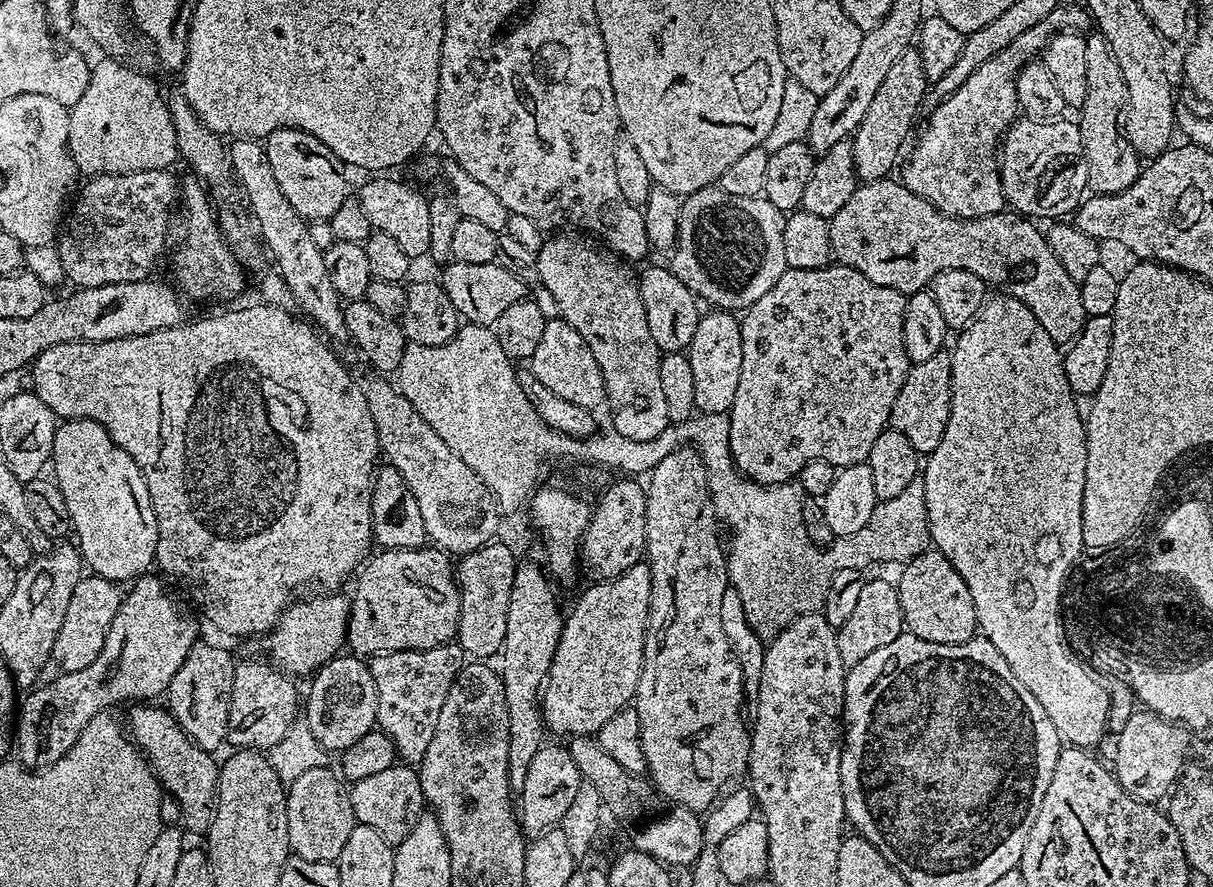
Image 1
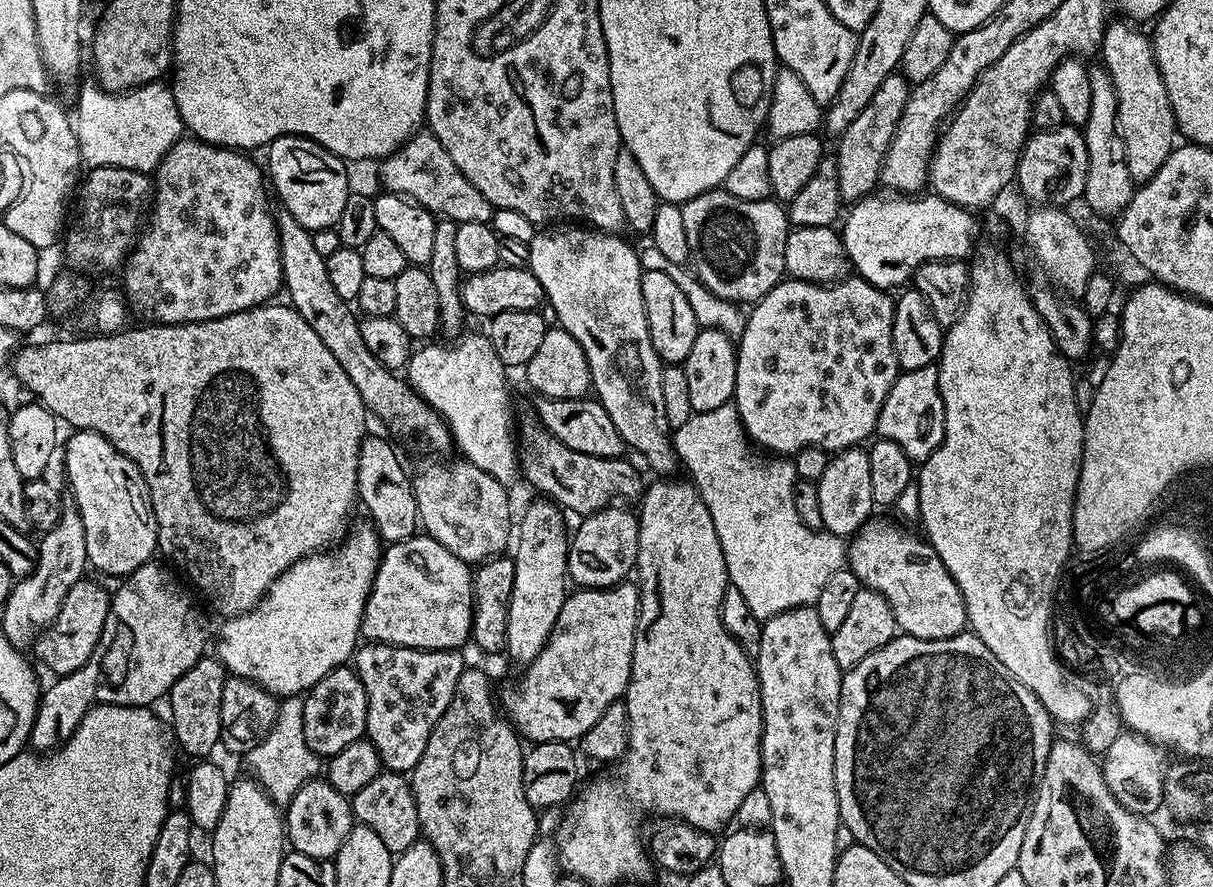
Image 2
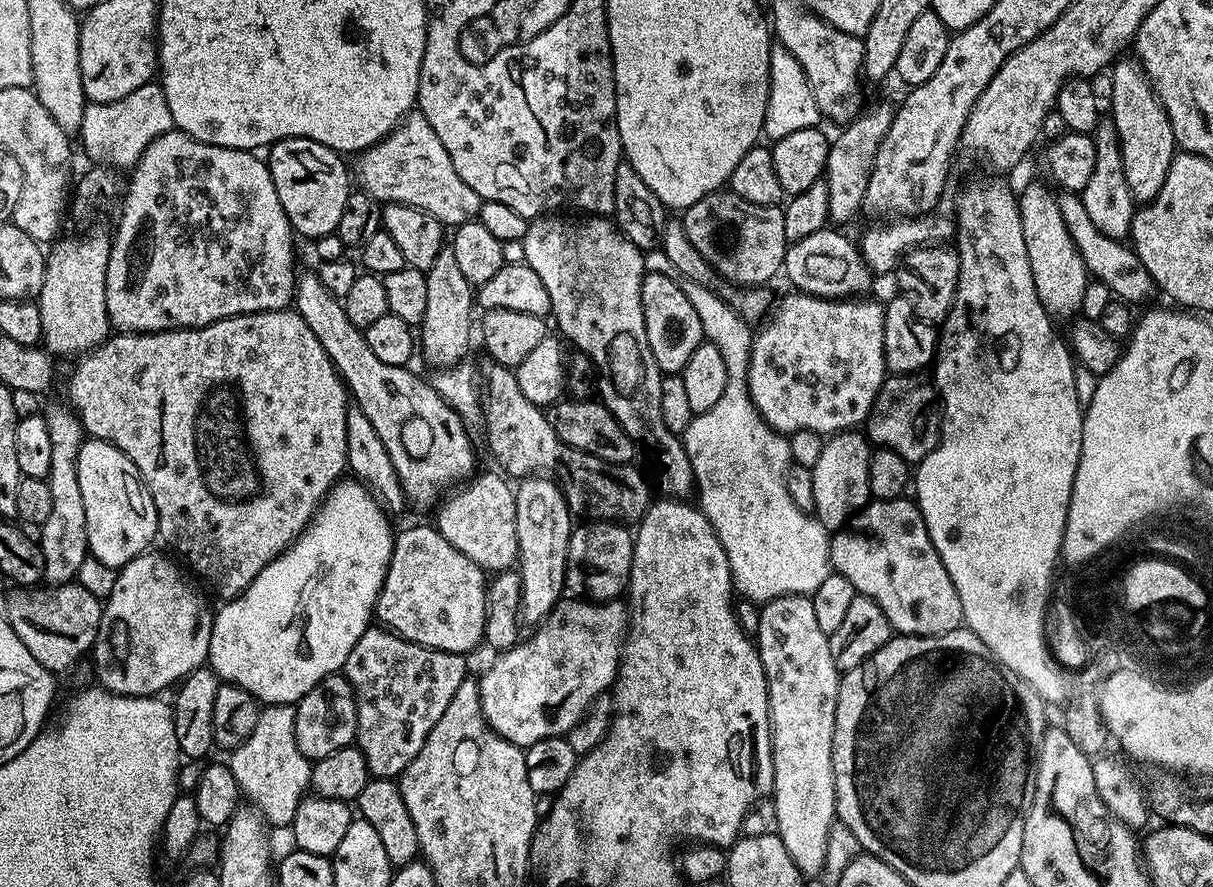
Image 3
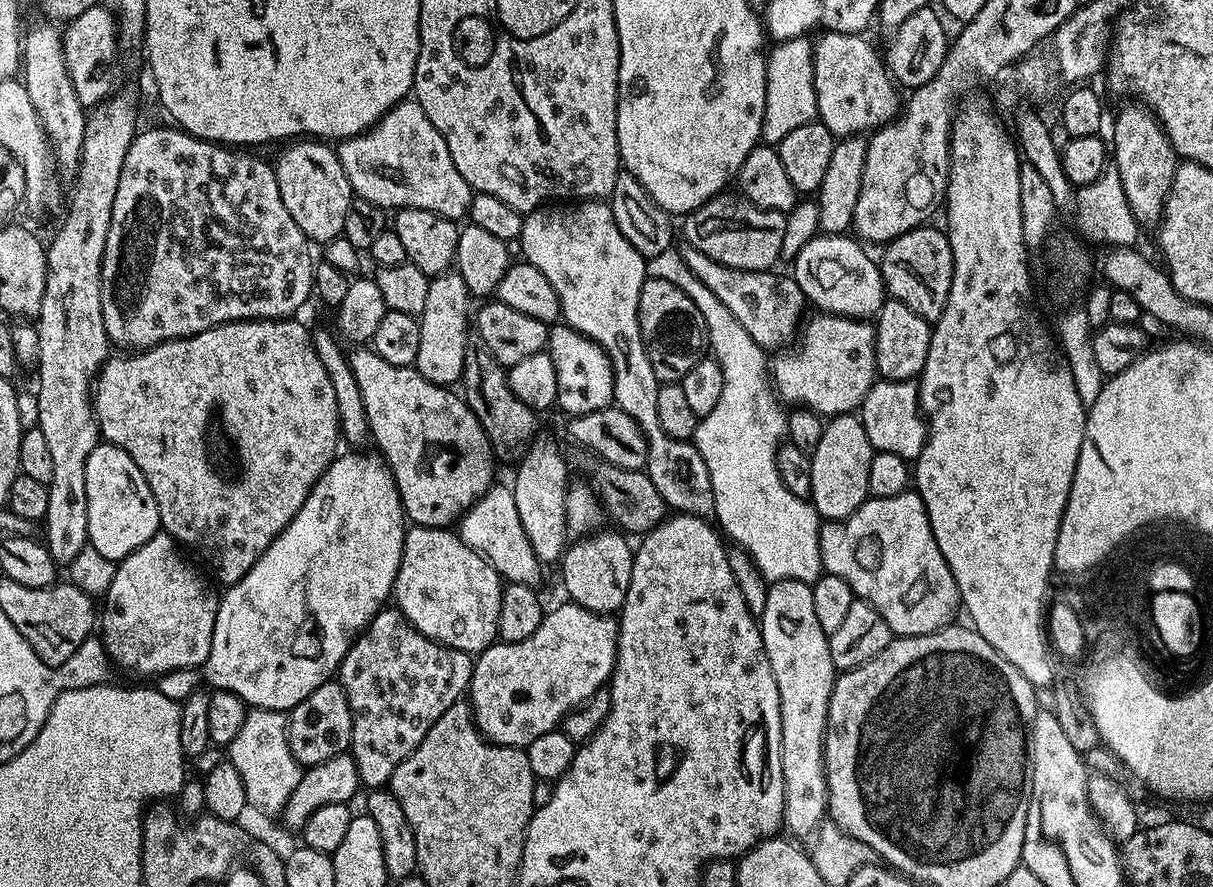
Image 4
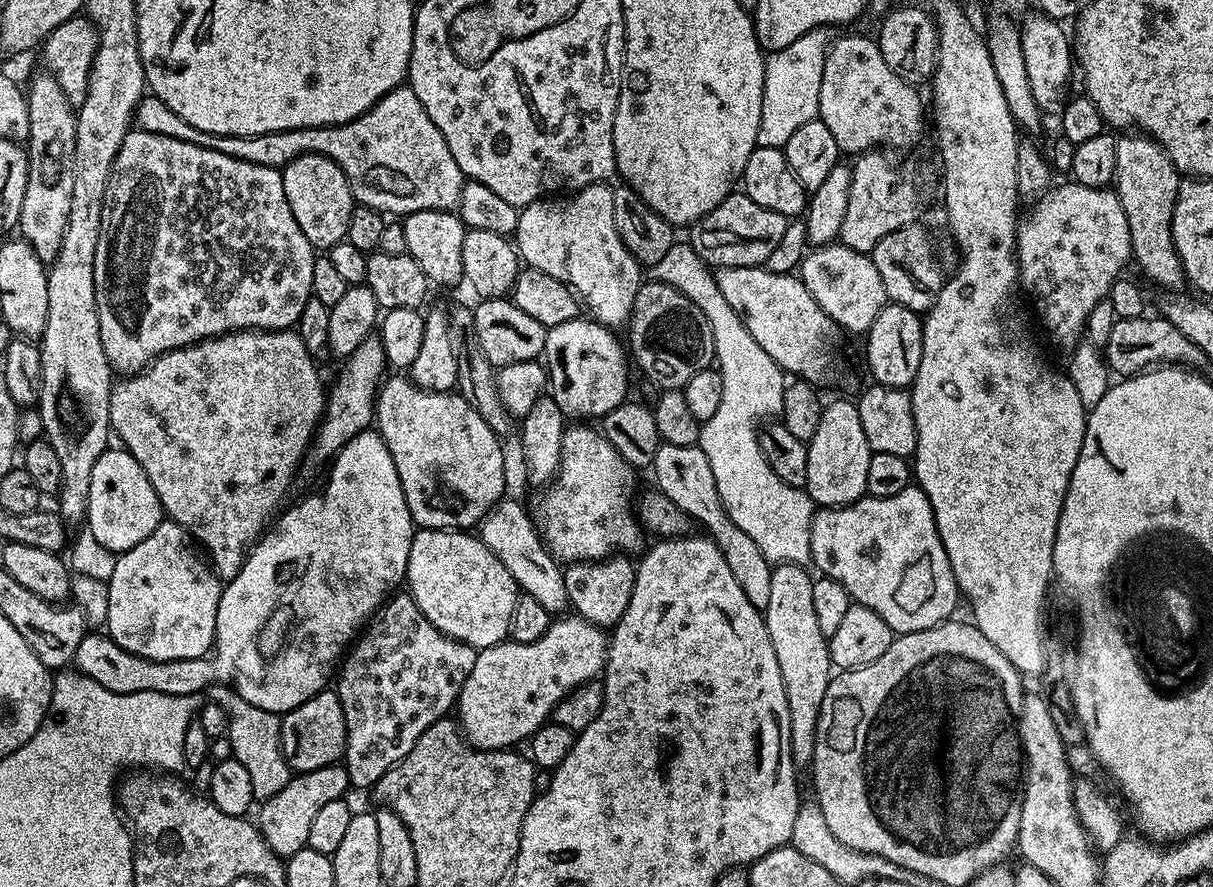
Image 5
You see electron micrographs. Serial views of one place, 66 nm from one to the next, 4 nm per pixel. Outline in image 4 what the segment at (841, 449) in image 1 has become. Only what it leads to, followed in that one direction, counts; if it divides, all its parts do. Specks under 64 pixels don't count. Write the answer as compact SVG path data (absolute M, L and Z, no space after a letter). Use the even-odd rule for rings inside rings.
M816 314L812 321L803 325L795 346L785 347L775 353L770 360L770 383L777 400L784 406L809 408L821 418L847 416L859 409L866 398L870 386L878 379L876 370L876 329L868 320L854 320L850 316ZM804 364L833 364L833 368L816 368L808 373Z

